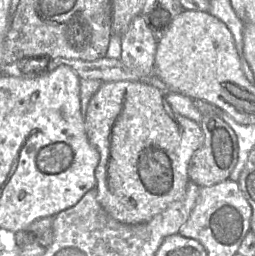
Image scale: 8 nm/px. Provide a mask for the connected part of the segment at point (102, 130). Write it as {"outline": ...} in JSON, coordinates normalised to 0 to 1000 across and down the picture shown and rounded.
{"outline":[[[404,320],[353,387],[329,445],[345,543],[392,605],[373,660],[380,781],[439,852],[475,871],[580,867],[714,773],[745,707],[741,629],[796,563],[800,523],[784,484],[682,434],[651,391],[651,363],[565,320]]]}

